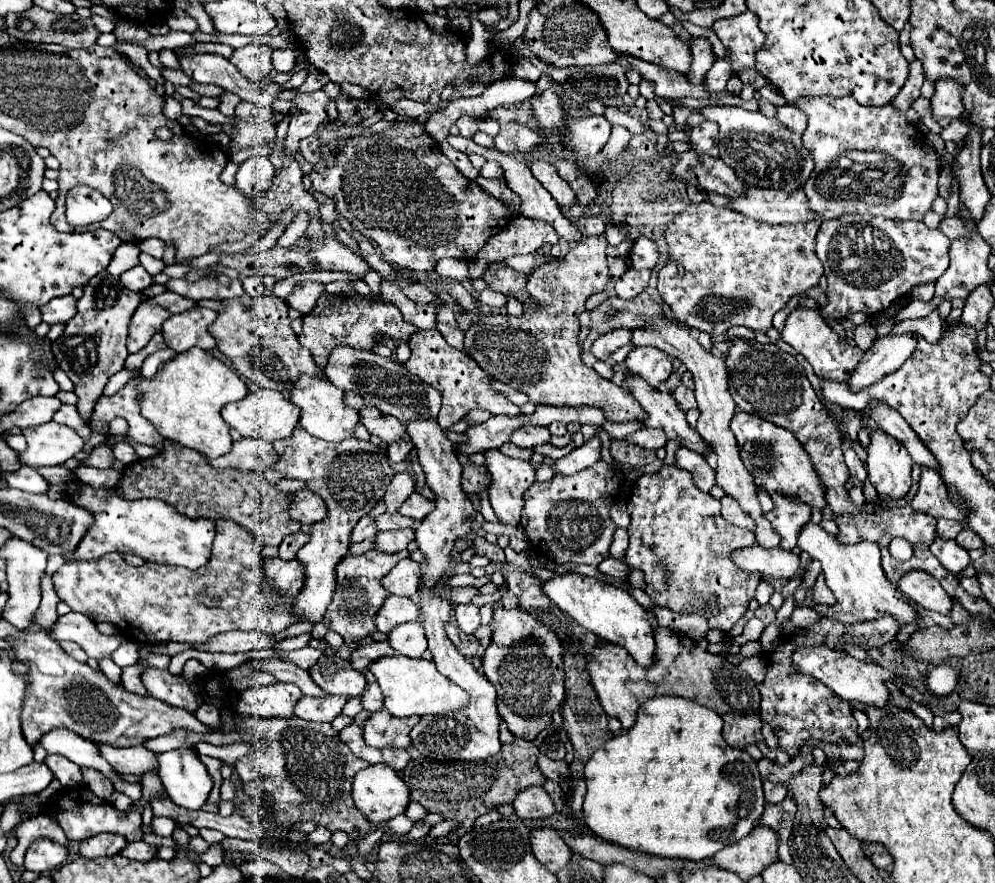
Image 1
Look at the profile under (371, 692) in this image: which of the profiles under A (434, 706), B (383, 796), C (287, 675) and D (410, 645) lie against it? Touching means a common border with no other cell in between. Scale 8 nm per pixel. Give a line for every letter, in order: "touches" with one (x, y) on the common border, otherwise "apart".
A: touches (378, 686)
B: apart
C: apart
D: apart

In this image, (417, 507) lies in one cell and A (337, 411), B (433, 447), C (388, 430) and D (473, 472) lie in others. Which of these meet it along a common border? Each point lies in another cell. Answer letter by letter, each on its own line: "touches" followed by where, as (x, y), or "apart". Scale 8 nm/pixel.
A: apart
B: touches (428, 513)
C: apart
D: apart

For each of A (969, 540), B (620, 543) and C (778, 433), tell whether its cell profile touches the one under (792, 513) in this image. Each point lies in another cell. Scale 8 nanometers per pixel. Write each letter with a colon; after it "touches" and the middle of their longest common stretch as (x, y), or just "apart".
A: apart
B: apart
C: touches (793, 497)

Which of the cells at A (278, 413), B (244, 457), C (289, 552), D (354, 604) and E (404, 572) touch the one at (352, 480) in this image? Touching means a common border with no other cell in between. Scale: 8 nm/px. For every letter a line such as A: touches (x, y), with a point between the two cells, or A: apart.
A: touches (286, 436)
B: touches (275, 455)
C: touches (303, 546)
D: touches (335, 586)
E: apart

